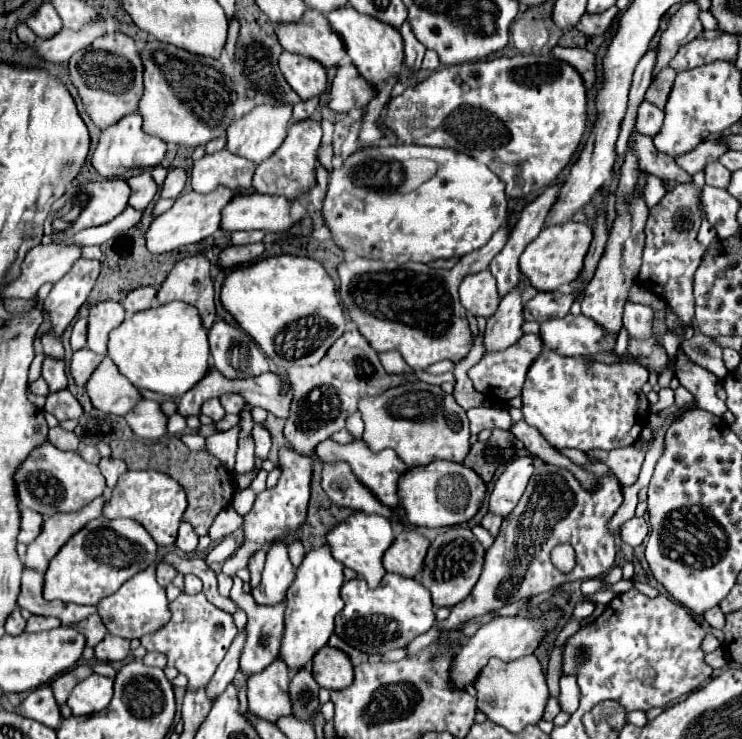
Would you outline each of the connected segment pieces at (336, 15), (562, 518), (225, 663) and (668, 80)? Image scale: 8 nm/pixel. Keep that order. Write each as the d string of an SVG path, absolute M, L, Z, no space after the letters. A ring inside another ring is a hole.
M345 4L337 10L331 10L327 14L327 20L331 22L331 26L335 28L335 32L343 38L345 48L349 58L353 60L353 64L359 68L361 76L367 78L373 86L379 86L379 96L373 98L373 102L369 102L365 106L365 116L363 116L363 124L361 124L361 132L359 132L359 140L363 146L371 146L371 144L379 144L383 140L381 128L379 128L379 118L385 110L385 104L391 98L391 90L399 80L399 70L401 70L401 62L403 62L403 40L397 28L369 16L369 14L361 14L357 12L351 4Z
M537 464L519 504L503 518L499 534L485 554L483 574L473 586L469 598L453 606L447 620L435 622L441 630L441 636L437 638L439 648L461 648L461 628L475 616L483 616L523 598L533 598L553 586L599 578L609 572L615 562L615 540L607 530L607 520L621 504L621 484L613 472L601 476L597 490L589 492L579 484L573 472L559 466ZM563 542L569 542L575 550L575 568L567 574L559 572L549 558L551 550Z
M241 630L241 632L233 638L231 648L227 650L225 658L223 658L221 664L217 666L217 672L215 672L215 676L213 676L213 682L211 682L209 690L207 690L207 696L209 696L211 700L215 700L215 696L221 694L221 692L225 690L225 686L235 678L235 674L237 674L237 670L239 670L239 656L241 656L241 650L243 650L245 638L247 638L245 634L247 634L247 630Z
M665 66L665 68L653 78L651 86L647 88L647 92L645 92L645 100L649 100L649 102L653 102L655 106L663 108L663 106L665 106L665 98L669 96L669 90L671 90L671 86L673 86L673 78L675 78L675 74L677 74L677 72L675 72L673 68Z

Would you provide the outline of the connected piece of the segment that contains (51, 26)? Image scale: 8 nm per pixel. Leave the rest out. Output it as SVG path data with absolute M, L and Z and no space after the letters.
M43 2L39 6L39 10L27 18L27 26L37 34L37 38L51 38L53 34L57 34L57 30L61 30L61 18L57 16L55 8L51 2Z

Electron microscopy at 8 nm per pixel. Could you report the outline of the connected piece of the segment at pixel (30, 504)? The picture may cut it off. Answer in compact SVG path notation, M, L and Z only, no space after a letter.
M43 442L41 446L33 448L13 478L21 506L39 512L43 518L49 518L49 514L55 512L79 510L105 492L105 478L95 464L85 462L79 452L63 452L51 442Z

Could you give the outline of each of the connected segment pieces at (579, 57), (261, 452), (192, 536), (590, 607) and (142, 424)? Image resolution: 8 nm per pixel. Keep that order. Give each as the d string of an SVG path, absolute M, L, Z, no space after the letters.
M555 46L553 48L553 54L555 54L555 58L565 60L573 68L577 68L577 72L581 74L585 86L587 88L593 88L593 84L595 84L595 56L591 52L587 52L585 48L563 48L563 46Z
M255 424L251 434L253 434L253 438L255 438L255 454L257 454L261 460L265 460L269 448L271 448L271 436L269 436L267 428L263 428L263 424Z
M181 522L181 526L179 526L179 536L177 536L175 546L177 546L179 550L183 550L183 552L193 552L195 546L197 546L197 540L199 540L199 536L193 532L193 528L191 528L187 522Z
M579 602L577 606L575 606L575 612L573 612L573 620L583 620L583 618L587 618L587 616L591 616L591 612L595 610L595 604L593 602Z
M141 400L125 420L129 428L145 440L159 440L167 432L167 416L161 414L159 404L153 400Z

